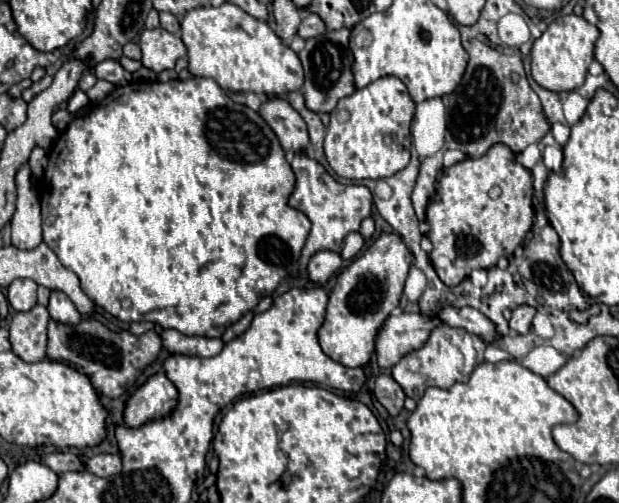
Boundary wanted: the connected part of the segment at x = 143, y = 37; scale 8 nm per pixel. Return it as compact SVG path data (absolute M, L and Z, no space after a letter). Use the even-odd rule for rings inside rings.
M162 27L144 29L140 33L140 49L142 49L142 65L156 73L164 69L174 69L176 59L186 55L184 41Z

